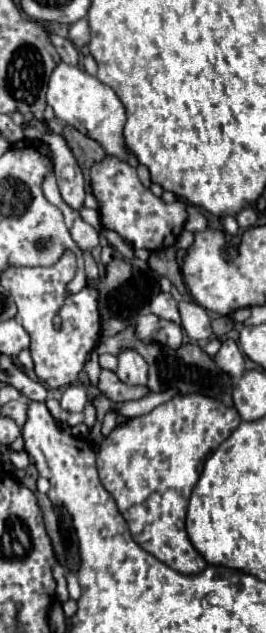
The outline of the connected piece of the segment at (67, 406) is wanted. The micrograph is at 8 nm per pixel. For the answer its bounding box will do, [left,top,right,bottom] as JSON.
[60,386,86,412]

